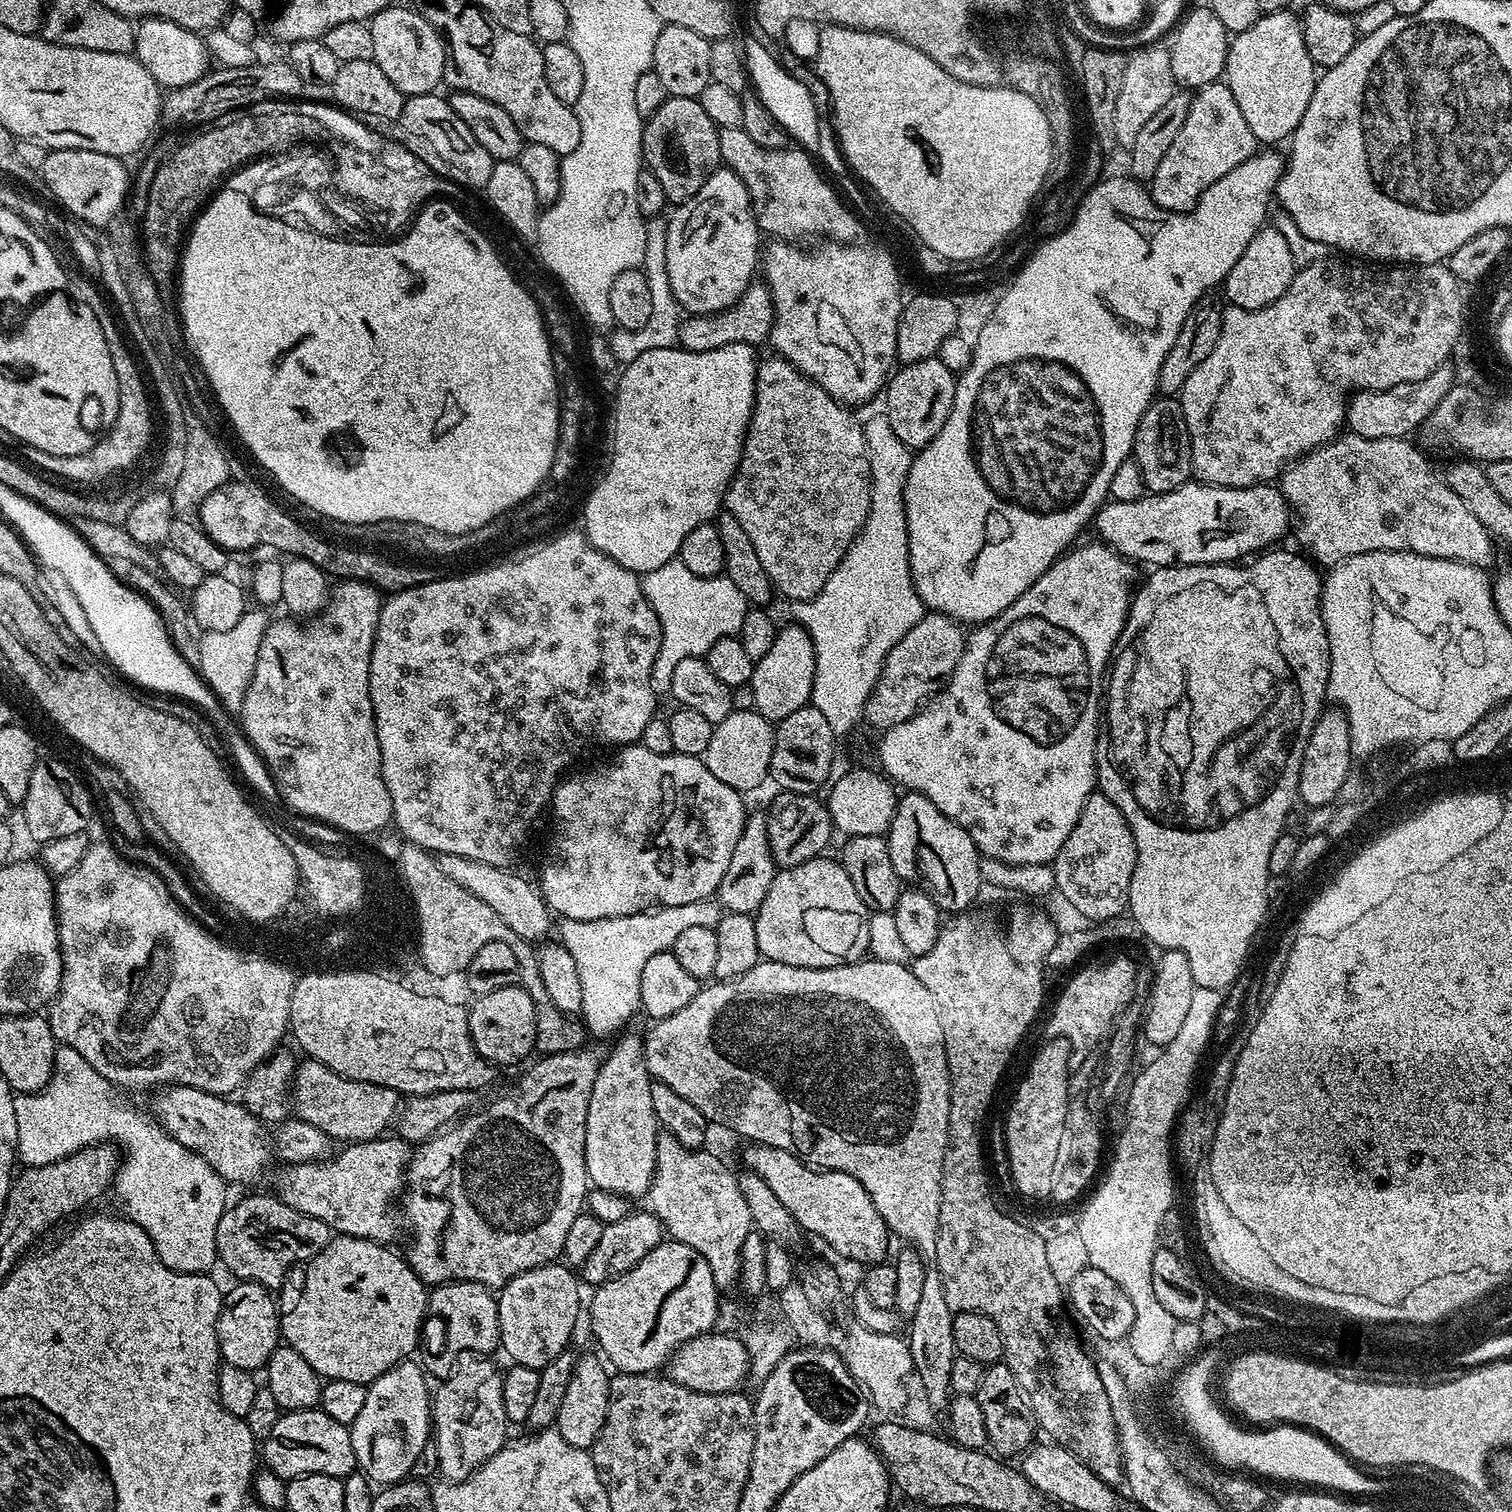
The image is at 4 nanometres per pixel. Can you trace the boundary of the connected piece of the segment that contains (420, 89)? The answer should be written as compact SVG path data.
M415 7L384 8L371 17L370 27L374 34L374 61L405 97L436 92L441 87L444 78L444 42L436 27L426 22Z

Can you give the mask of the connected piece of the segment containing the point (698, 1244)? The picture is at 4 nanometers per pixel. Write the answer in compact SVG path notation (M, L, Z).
M664 1130L656 1137L656 1168L653 1170L652 1183L649 1185L646 1200L651 1205L653 1216L660 1219L663 1231L668 1232L673 1241L690 1246L698 1254L706 1258L710 1270L714 1274L717 1289L724 1290L737 1283L740 1274L740 1251L744 1239L753 1231L750 1210L746 1206L746 1198L736 1185L736 1176L728 1173L729 1165L723 1160L711 1157L703 1150L688 1148L671 1132Z

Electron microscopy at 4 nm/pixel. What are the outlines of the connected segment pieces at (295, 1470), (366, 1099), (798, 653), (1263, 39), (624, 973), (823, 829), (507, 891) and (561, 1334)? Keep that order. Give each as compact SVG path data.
M319 1407L280 1415L274 1430L270 1430L270 1438L262 1441L262 1460L268 1463L267 1471L278 1474L286 1482L310 1474L343 1478L358 1468L349 1425L334 1422Z
M311 1058L305 1059L295 1069L291 1095L294 1097L295 1115L312 1123L336 1142L359 1142L383 1137L387 1133L384 1131L388 1123L397 1119L402 1104L401 1097L392 1088L348 1080Z
M791 622L779 629L766 654L755 661L752 670L752 693L754 708L767 720L779 722L794 714L794 710L805 707L811 701L814 674L816 673L816 655L810 634L799 622Z
M1285 10L1261 15L1254 26L1235 33L1228 46L1223 79L1242 110L1242 118L1246 118L1246 126L1264 146L1276 146L1279 140L1291 137L1316 89L1318 69L1306 50L1301 17L1294 13Z
M715 899L695 900L694 902L686 902L682 906L670 906L665 904L657 907L655 910L645 910L643 912L635 912L629 916L615 916L614 918L602 918L601 920L566 920L561 919L558 924L558 932L560 928L559 943L564 945L566 950L570 950L570 958L574 958L574 966L578 966L578 979L582 981L582 1023L589 1033L592 1032L596 1036L610 1036L622 1024L631 1018L632 1014L640 1008L640 983L642 982L642 970L646 966L649 958L654 958L654 954L669 951L674 942L674 938L678 938L678 934L682 934L682 930L687 930L689 926L706 926L707 928L715 928L717 922L722 915L722 909Z
M783 790L775 793L772 805L766 811L766 834L770 842L770 854L777 869L793 868L807 860L815 860L820 852L834 837L832 819L828 813L828 805L823 799L803 792L786 792Z
M458 854L441 855L438 863L446 878L458 882L462 890L470 890L474 898L482 898L482 902L486 902L486 906L490 906L490 910L494 910L494 914L498 914L498 918L502 918L502 922L506 922L506 926L510 926L510 930L514 930L518 938L529 942L544 942L549 939L548 931L551 928L553 931L554 928L553 913L545 904L543 895L533 885L532 889L518 873L512 872L516 870L495 868L486 862L462 858Z
M553 1262L544 1264L540 1268L526 1270L499 1289L500 1342L503 1351L508 1351L509 1361L539 1370L546 1367L554 1358L558 1358L558 1354L565 1352L569 1347L568 1339L576 1328L576 1319L579 1318L580 1312L582 1316L580 1288L582 1289L581 1281L571 1267L560 1262Z

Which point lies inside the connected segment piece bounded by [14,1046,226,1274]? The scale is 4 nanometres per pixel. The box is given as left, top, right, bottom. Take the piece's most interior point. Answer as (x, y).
(171, 1192)

